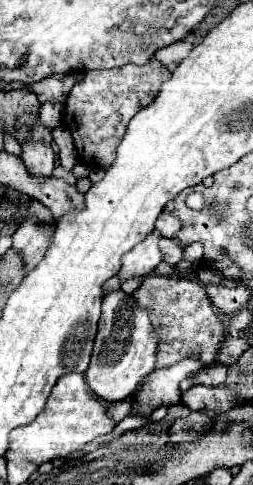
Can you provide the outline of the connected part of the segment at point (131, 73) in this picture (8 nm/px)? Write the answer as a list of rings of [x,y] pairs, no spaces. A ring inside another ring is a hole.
[[[150,59],[148,65],[122,65],[114,69],[94,69],[78,81],[66,99],[62,123],[72,133],[78,159],[82,163],[92,163],[90,167],[108,167],[116,159],[116,145],[120,143],[128,121],[152,101],[156,89],[162,81],[170,77],[170,71],[158,61]]]

